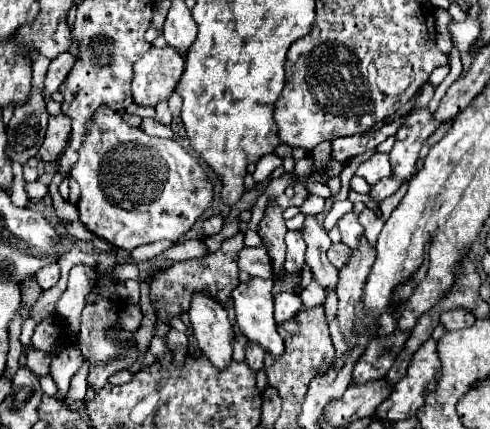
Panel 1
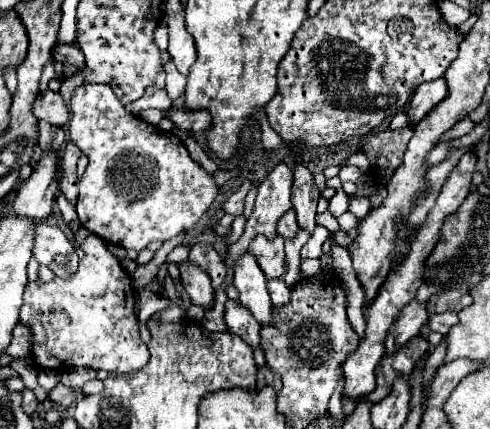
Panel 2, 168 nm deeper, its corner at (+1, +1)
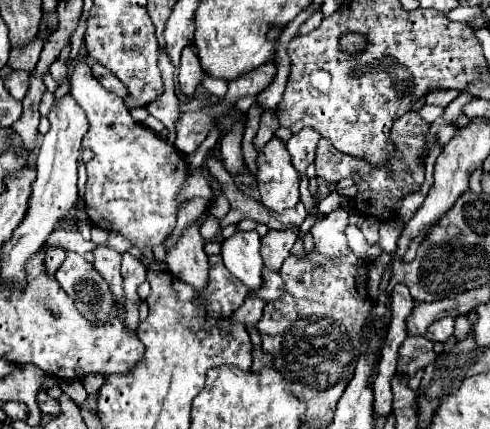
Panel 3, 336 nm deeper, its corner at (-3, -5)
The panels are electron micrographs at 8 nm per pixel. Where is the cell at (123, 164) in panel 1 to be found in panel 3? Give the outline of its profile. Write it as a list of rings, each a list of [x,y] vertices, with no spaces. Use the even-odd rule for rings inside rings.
[[[81,57],[81,61],[73,67],[69,83],[71,83],[71,93],[75,95],[77,103],[85,109],[89,125],[91,125],[89,133],[83,139],[83,149],[91,149],[95,153],[93,159],[85,163],[87,183],[85,183],[83,201],[85,201],[85,211],[89,215],[89,221],[95,227],[125,235],[139,249],[151,249],[153,245],[161,243],[177,223],[179,205],[175,199],[189,171],[185,155],[181,155],[181,151],[173,149],[169,141],[161,139],[157,133],[153,133],[145,125],[133,121],[123,99],[117,99],[117,95],[113,95],[111,91],[105,91],[105,87],[93,77],[91,67],[85,57]]]

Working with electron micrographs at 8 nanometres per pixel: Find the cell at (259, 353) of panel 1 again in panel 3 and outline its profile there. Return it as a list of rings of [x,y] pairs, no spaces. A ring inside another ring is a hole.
[[[249,293],[245,303],[241,305],[241,309],[237,309],[237,313],[233,313],[233,323],[243,323],[243,325],[255,325],[261,315],[263,315],[263,307],[265,301],[259,299],[255,293]]]

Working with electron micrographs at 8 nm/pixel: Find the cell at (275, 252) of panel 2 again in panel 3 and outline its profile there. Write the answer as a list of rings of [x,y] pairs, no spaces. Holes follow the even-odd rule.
[[[289,225],[287,229],[281,229],[281,231],[271,229],[267,231],[265,237],[261,237],[261,257],[265,267],[273,271],[281,269],[285,257],[291,255],[291,247],[297,241],[297,233],[299,233],[299,227]]]

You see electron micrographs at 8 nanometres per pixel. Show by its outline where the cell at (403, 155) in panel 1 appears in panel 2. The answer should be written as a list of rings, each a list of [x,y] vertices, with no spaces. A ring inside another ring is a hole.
[[[445,77],[419,85],[419,89],[413,93],[409,109],[407,109],[409,127],[415,127],[423,117],[427,117],[433,111],[433,107],[437,107],[447,95],[449,95],[449,89],[445,83]]]

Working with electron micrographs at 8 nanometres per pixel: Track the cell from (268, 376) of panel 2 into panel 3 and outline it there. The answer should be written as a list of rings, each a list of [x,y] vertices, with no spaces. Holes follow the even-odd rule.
[[[253,347],[251,353],[253,353],[253,365],[251,365],[251,371],[253,373],[259,373],[263,367],[273,367],[271,355],[265,353],[261,347]]]

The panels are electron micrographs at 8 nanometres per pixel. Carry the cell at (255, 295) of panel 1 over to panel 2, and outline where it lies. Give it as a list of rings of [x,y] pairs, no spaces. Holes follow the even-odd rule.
[[[245,253],[237,259],[233,269],[233,285],[239,291],[239,303],[251,311],[259,325],[273,325],[273,303],[269,299],[267,279],[261,273],[261,267],[257,265],[255,257]]]

